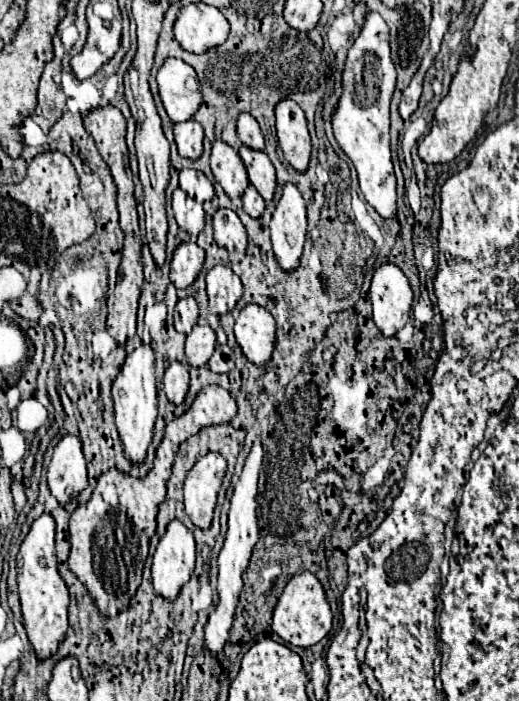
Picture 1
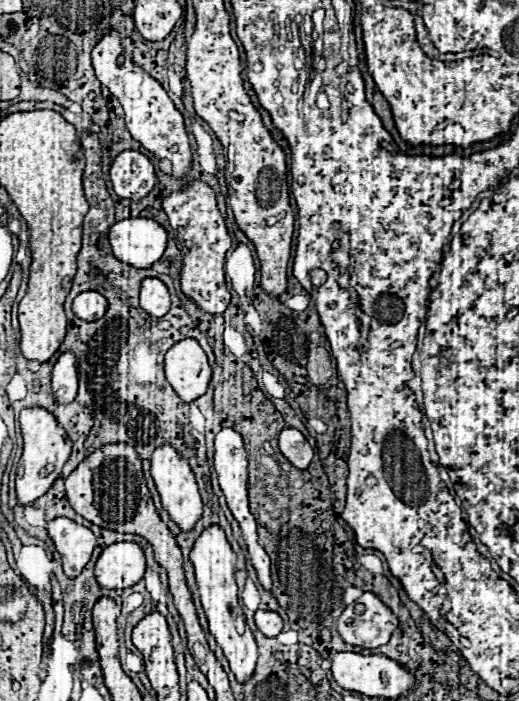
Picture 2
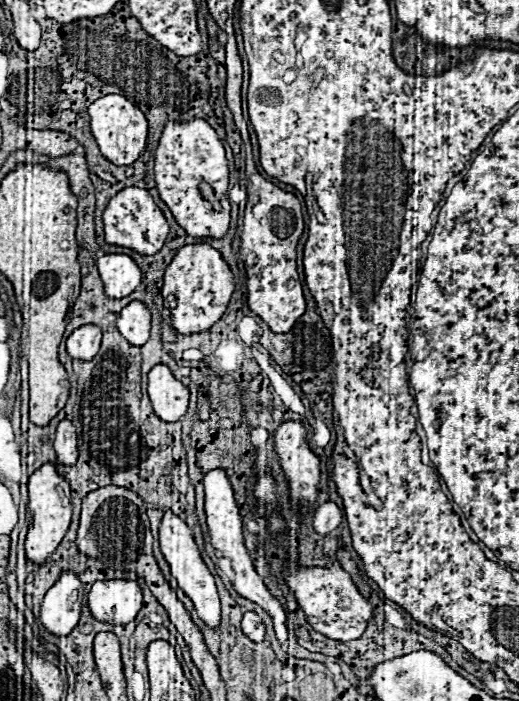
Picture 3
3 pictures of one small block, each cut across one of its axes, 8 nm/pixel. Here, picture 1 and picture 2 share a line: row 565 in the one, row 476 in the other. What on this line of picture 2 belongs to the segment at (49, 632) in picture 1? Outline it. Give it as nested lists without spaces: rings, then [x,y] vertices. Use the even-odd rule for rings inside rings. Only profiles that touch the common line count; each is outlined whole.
[[[40,406],[20,410],[20,430],[24,436],[24,454],[20,458],[22,478],[16,478],[16,496],[20,504],[28,506],[36,502],[40,496],[44,496],[54,484],[54,480],[60,476],[64,462],[70,458],[72,442],[68,440],[56,416]]]

